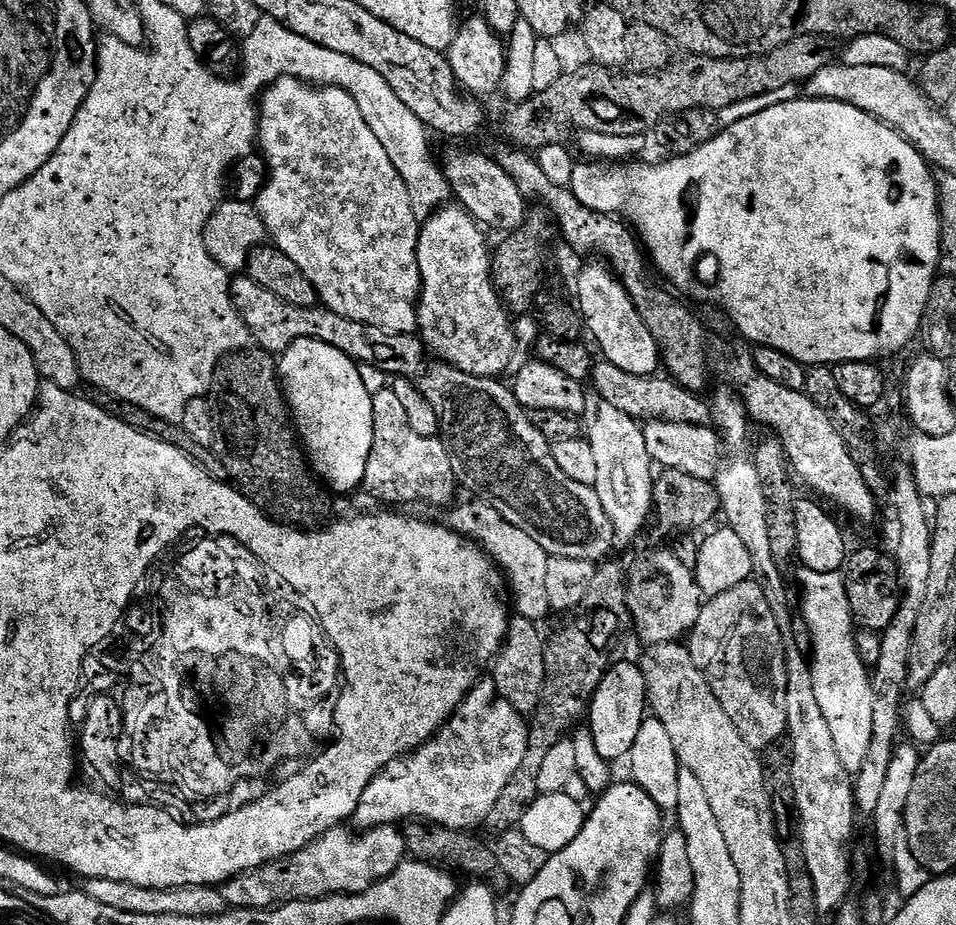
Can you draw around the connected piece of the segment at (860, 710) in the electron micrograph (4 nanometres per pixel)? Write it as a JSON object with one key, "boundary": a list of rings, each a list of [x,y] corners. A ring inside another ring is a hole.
{"boundary":[[[801,567],[798,578],[804,594],[804,607],[802,613],[813,632],[813,646],[810,651],[810,663],[813,672],[814,693],[822,706],[823,715],[827,725],[830,726],[831,735],[842,758],[842,765],[851,774],[862,770],[862,762],[870,751],[870,738],[874,735],[874,700],[876,692],[872,689],[870,668],[864,665],[860,657],[860,648],[856,645],[856,636],[852,633],[854,621],[850,602],[848,601],[848,582],[845,575],[840,572],[814,571]]]}

